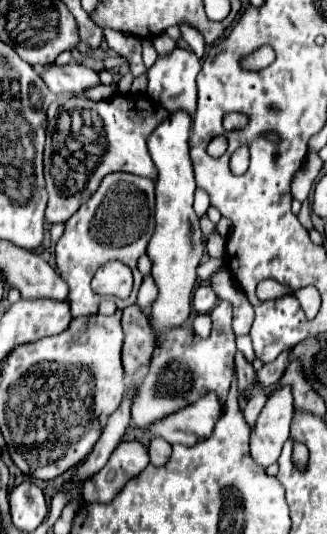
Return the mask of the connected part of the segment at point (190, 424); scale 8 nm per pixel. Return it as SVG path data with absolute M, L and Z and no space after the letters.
M208 393L206 397L200 397L196 403L154 423L150 427L150 433L164 437L168 443L180 443L190 447L196 445L196 441L204 441L206 437L210 437L222 413L224 403L218 401L216 393Z

